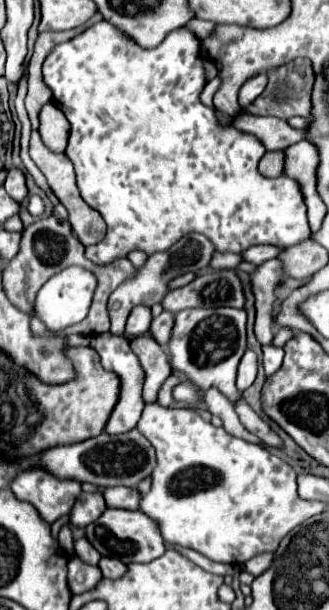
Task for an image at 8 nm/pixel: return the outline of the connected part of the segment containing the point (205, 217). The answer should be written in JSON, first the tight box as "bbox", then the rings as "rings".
{"bbox":[43,21,311,265],"rings":[[[109,21],[95,23],[85,33],[81,33],[77,39],[71,39],[69,43],[57,45],[55,51],[49,53],[49,57],[45,59],[45,63],[43,63],[45,83],[53,91],[55,105],[61,107],[61,111],[67,117],[67,121],[71,123],[67,157],[75,165],[77,187],[81,191],[83,201],[89,207],[93,207],[95,211],[99,211],[101,217],[107,223],[105,239],[99,241],[97,245],[89,245],[85,249],[85,257],[91,263],[95,263],[95,265],[111,265],[117,259],[125,259],[131,251],[143,251],[147,255],[153,255],[153,253],[159,253],[159,251],[167,251],[171,245],[175,245],[187,233],[203,233],[205,237],[209,237],[213,241],[213,245],[221,253],[223,251],[243,253],[249,247],[263,245],[263,243],[279,245],[279,247],[291,247],[291,245],[295,245],[295,243],[299,243],[299,241],[303,241],[303,239],[307,239],[311,235],[309,223],[307,223],[307,207],[305,207],[299,183],[295,179],[287,177],[287,175],[281,175],[277,179],[263,177],[259,173],[259,169],[257,169],[259,159],[263,157],[263,143],[255,135],[235,129],[231,123],[221,123],[217,119],[217,109],[215,107],[207,107],[207,105],[201,103],[201,91],[207,85],[203,63],[205,63],[205,55],[203,55],[203,49],[201,49],[201,39],[197,35],[193,35],[185,27],[173,31],[159,47],[145,49],[145,47],[137,45],[133,39],[129,39],[129,35],[125,31],[121,31],[119,27],[113,27]]]}

